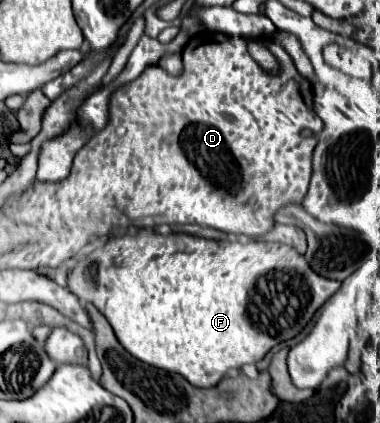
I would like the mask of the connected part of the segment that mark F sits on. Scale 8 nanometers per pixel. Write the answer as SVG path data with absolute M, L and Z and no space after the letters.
M138 229L136 235L124 233L118 237L110 237L104 247L100 247L98 251L92 251L84 257L80 257L74 267L68 271L68 291L72 291L80 301L90 301L94 303L94 307L108 319L108 323L112 325L118 341L122 343L122 347L134 355L136 359L158 367L158 369L166 369L170 373L180 373L184 375L192 385L196 387L214 387L222 375L226 375L226 371L230 369L240 369L246 363L254 363L260 361L274 345L288 341L292 337L296 337L304 325L312 319L312 315L316 313L316 309L330 299L336 291L340 289L338 281L332 279L324 279L320 275L316 275L306 259L296 253L292 247L282 245L282 243L270 243L270 241L248 241L248 243L238 243L238 241L214 241L214 239L204 239L204 237L194 237L188 233L170 233L170 235L160 235L154 229Z

